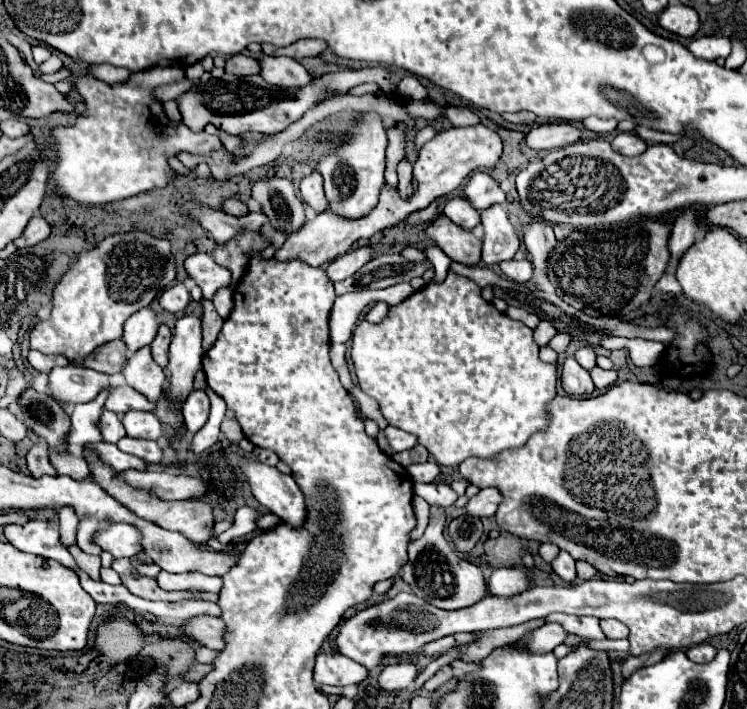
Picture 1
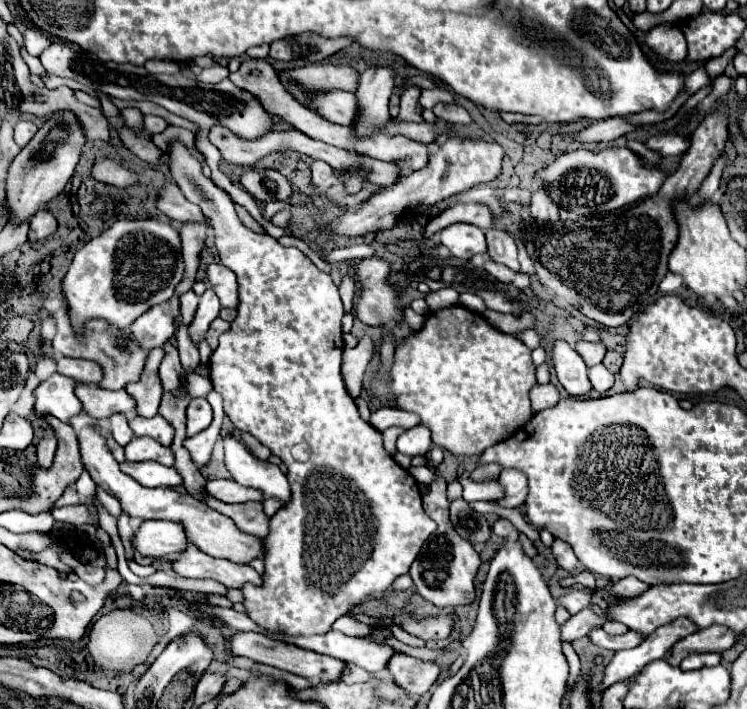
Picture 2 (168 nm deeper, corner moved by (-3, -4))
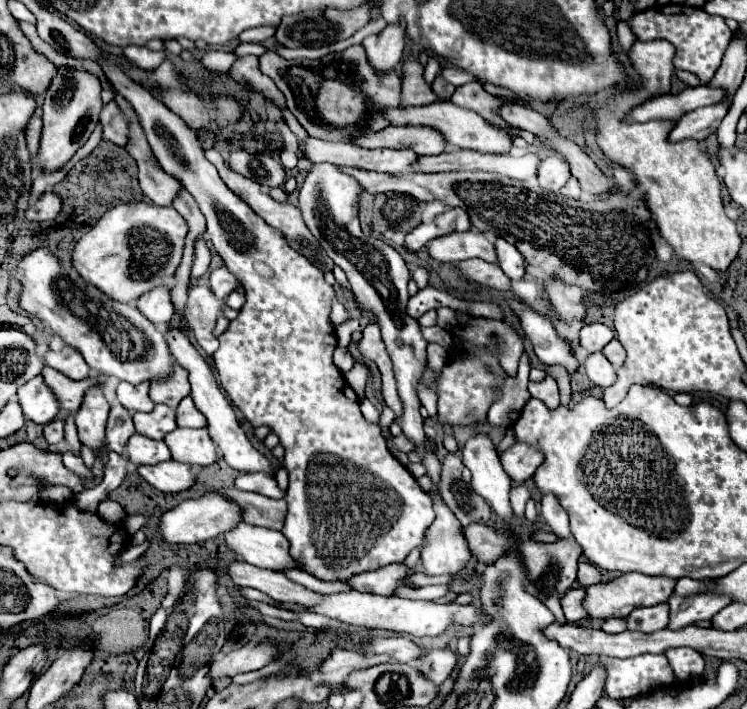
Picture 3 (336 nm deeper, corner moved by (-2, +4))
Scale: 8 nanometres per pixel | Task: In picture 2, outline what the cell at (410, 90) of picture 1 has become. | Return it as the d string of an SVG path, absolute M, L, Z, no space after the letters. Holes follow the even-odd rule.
M421 89L421 97L419 97L419 103L425 107L425 109L433 109L435 103L453 103L453 95L447 91L447 89Z

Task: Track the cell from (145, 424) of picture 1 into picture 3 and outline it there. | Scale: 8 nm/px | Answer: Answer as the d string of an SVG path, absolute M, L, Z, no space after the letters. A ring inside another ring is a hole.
M156 405L150 413L134 413L134 425L140 435L150 439L164 439L166 433L176 429L176 411L166 405Z

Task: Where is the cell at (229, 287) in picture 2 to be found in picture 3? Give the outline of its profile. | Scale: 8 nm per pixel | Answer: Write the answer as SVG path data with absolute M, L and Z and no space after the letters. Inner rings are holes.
M238 287L236 291L232 291L232 293L226 297L226 305L232 307L232 309L236 309L236 311L240 311L242 305L244 305L244 289Z

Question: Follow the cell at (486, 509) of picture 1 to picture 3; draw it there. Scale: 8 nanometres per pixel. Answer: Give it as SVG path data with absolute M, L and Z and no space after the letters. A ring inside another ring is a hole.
M514 443L506 451L500 453L500 463L510 479L524 483L528 477L534 475L538 465L542 465L544 453L528 443Z

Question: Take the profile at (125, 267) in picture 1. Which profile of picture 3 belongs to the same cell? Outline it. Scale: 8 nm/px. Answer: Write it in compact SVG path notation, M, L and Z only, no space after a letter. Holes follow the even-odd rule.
M142 201L122 203L122 205L108 209L102 215L102 219L88 233L82 235L82 239L74 247L74 267L82 275L82 279L94 283L100 291L104 291L112 299L134 305L142 293L146 293L154 287L166 285L172 279L172 275L174 275L174 271L182 259L186 233L188 233L186 221L172 207L148 205Z

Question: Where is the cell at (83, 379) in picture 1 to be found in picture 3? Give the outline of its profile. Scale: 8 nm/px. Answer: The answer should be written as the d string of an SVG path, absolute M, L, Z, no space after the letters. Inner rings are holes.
M34 377L28 383L24 383L22 387L18 387L18 403L26 415L26 419L34 421L34 423L50 423L60 407L58 401L54 399L54 395L50 395L48 387L42 383L42 377Z

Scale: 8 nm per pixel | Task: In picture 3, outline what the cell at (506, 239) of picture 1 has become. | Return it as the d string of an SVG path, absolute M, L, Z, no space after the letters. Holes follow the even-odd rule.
M502 237L496 239L496 253L498 253L498 265L502 267L502 271L512 279L512 281L518 281L524 277L524 257L520 255L520 251L506 243Z

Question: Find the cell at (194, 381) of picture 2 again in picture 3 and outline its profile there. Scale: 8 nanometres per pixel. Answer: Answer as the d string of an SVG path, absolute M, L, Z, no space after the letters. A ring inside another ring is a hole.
M174 363L174 375L166 379L166 383L152 383L150 385L150 399L154 403L164 403L172 409L178 407L178 403L190 395L190 383L186 379L186 371Z

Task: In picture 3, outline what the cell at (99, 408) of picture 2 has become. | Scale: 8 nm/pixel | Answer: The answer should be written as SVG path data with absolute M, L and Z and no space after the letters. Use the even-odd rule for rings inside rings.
M44 367L40 375L44 377L44 383L52 391L52 395L56 397L60 407L68 409L68 411L78 411L88 387L92 387L94 383L102 383L102 379L90 379L90 377L82 379L82 381L72 381L72 379L66 379L66 375L62 375L50 367Z

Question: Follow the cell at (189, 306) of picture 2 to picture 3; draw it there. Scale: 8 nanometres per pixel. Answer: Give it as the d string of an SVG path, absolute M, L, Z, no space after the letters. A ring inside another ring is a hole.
M200 283L196 287L190 289L190 297L184 309L184 317L188 327L192 329L198 345L212 355L218 349L218 339L214 337L214 325L216 319L220 315L220 311L224 309L224 301L218 299L208 283Z

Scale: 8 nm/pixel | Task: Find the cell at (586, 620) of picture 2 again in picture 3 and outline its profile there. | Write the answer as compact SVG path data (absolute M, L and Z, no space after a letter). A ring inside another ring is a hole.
M626 573L610 583L598 583L594 587L588 587L586 597L584 597L584 607L590 617L594 619L608 619L608 617L628 617L634 609L638 607L650 607L658 605L670 599L674 591L676 581L668 577L650 577L642 573Z

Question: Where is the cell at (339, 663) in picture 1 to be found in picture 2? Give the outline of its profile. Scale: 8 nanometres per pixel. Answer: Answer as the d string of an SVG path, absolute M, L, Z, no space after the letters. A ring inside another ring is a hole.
M235 631L235 635L229 641L229 647L231 647L231 655L249 657L257 663L265 663L265 665L271 665L271 667L277 667L277 669L283 669L283 671L289 671L289 673L295 673L295 675L301 675L307 679L315 679L315 683L325 683L325 685L341 681L343 671L349 667L347 663L341 663L335 657L327 657L327 655L321 655L315 651L299 649L295 645L285 645L285 643L273 641L261 633L255 633L255 631Z

